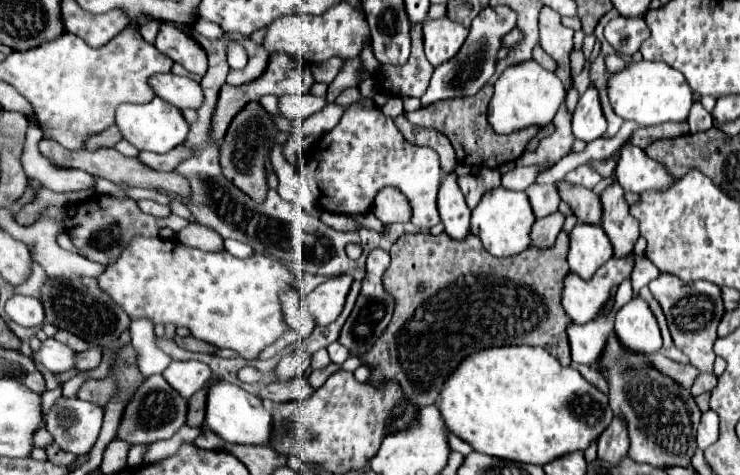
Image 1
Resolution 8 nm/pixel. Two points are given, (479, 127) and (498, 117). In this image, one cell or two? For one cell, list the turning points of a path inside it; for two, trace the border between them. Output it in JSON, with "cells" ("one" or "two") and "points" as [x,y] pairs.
{"cells":"two","points":[[494,86],[494,94],[488,105],[487,120],[495,132],[500,133],[500,135],[507,135],[532,125],[539,125],[541,128]]}

